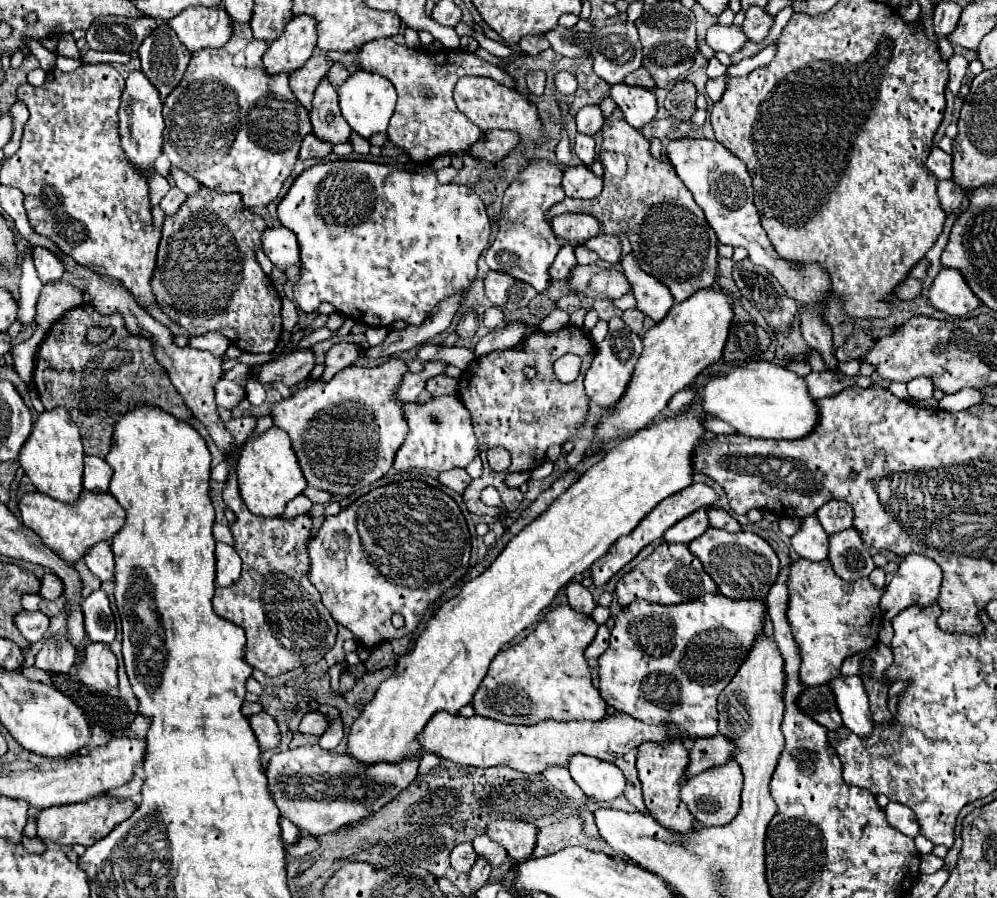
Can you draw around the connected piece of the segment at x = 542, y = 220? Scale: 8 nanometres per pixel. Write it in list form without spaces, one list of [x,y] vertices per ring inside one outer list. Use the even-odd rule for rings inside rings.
[[[533,161],[505,191],[503,197],[503,211],[499,219],[499,233],[493,245],[485,253],[485,261],[489,269],[507,273],[515,279],[521,279],[535,287],[539,293],[547,287],[549,277],[547,269],[553,263],[559,243],[557,237],[547,223],[549,209],[565,199],[565,191],[561,185],[563,169],[549,163],[549,161]]]

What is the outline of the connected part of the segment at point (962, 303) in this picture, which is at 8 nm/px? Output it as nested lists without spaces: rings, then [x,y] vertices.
[[[943,267],[927,291],[931,305],[949,313],[951,317],[965,317],[981,301],[969,289],[963,273],[959,269]]]

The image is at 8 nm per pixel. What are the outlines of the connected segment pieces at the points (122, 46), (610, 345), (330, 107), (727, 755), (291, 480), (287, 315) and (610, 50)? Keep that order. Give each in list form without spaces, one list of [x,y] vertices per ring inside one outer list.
[[[107,15],[95,19],[87,29],[87,45],[95,51],[113,51],[135,55],[143,39],[155,29],[155,19],[129,19],[121,15]]]
[[[613,317],[609,321],[609,335],[597,345],[597,355],[595,355],[591,367],[585,373],[585,391],[587,391],[589,399],[593,399],[603,409],[615,407],[623,399],[623,395],[627,391],[627,385],[631,381],[635,363],[641,357],[641,351],[643,351],[641,337],[635,335],[623,323],[621,317]]]
[[[327,77],[321,79],[315,91],[313,109],[309,111],[309,117],[311,117],[313,133],[319,135],[321,139],[327,139],[331,143],[343,143],[351,135],[349,125],[345,123],[337,103],[337,91]]]
[[[721,733],[713,737],[693,739],[693,747],[689,751],[691,761],[687,767],[687,777],[693,777],[717,765],[725,765],[727,761],[733,759],[735,751],[737,751],[737,745],[729,743],[729,739],[725,739],[725,735]]]
[[[277,427],[267,429],[261,437],[251,437],[245,441],[237,461],[237,481],[245,505],[253,515],[259,517],[279,517],[287,503],[301,495],[307,487],[297,457],[293,455],[289,437],[285,437]]]
[[[287,297],[282,299],[282,329],[292,333],[294,326],[298,322],[298,308]]]
[[[579,19],[579,23],[571,29],[557,25],[555,29],[545,33],[545,39],[551,43],[551,49],[555,49],[563,57],[573,59],[583,55],[583,51],[587,51],[593,59],[593,71],[609,85],[621,83],[631,71],[635,71],[643,63],[641,43],[639,43],[637,27],[633,23],[615,23],[607,27],[595,27],[589,23],[589,19]]]

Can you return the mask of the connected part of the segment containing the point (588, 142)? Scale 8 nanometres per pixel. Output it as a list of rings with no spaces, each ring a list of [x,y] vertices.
[[[577,133],[575,135],[575,147],[573,147],[575,155],[585,163],[585,165],[591,165],[597,157],[595,157],[595,141],[591,135],[585,135],[585,133]]]

